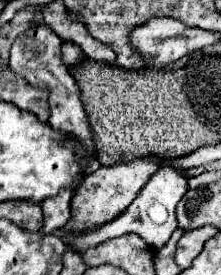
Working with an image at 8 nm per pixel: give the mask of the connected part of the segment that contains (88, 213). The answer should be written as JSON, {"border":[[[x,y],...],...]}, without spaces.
{"border":[[[149,155],[149,159],[135,159],[133,163],[117,163],[113,167],[99,167],[93,173],[85,175],[85,179],[81,181],[81,187],[77,187],[71,199],[73,217],[65,225],[65,229],[85,231],[85,229],[91,229],[93,225],[103,225],[111,221],[113,217],[117,217],[129,207],[129,203],[139,195],[141,187],[145,187],[145,183],[151,179],[153,173],[161,169],[161,165],[163,165],[161,159],[153,159],[153,155]]]}

